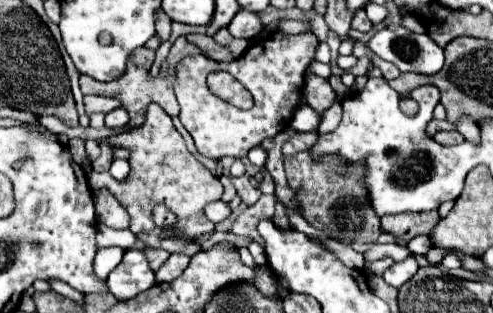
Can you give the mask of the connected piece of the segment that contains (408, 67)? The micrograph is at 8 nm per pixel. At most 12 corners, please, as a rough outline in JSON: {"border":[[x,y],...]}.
{"border":[[402,25],[376,33],[370,49],[402,73],[434,75],[444,49]]}

